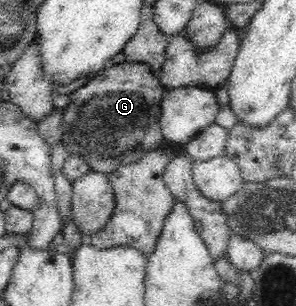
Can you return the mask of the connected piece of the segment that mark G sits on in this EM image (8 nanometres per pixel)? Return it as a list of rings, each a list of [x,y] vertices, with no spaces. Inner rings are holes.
[[[127,59],[120,64],[116,62],[108,64],[97,73],[95,78],[71,93],[71,105],[67,105],[64,110],[63,123],[61,123],[62,138],[69,146],[69,153],[87,158],[91,169],[108,174],[118,165],[137,161],[148,149],[159,147],[164,139],[159,121],[161,101],[166,90],[158,74],[153,72],[149,64]]]

